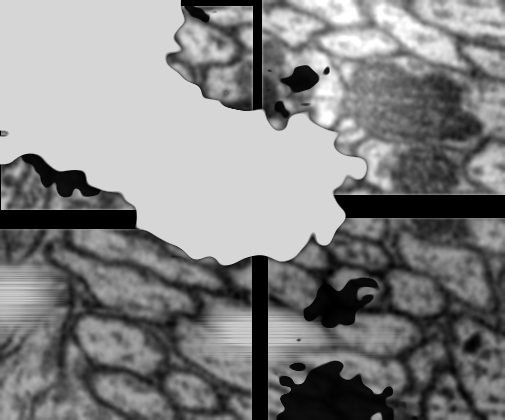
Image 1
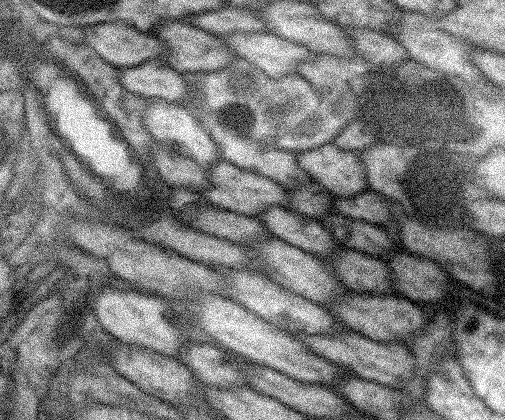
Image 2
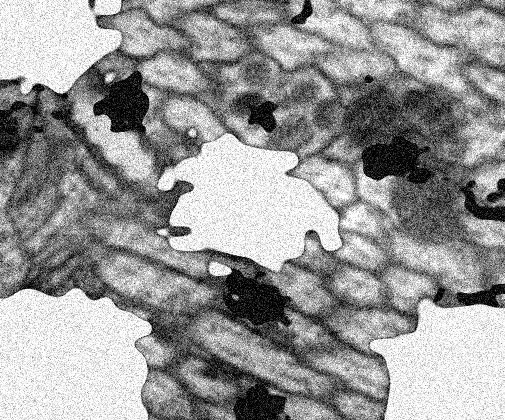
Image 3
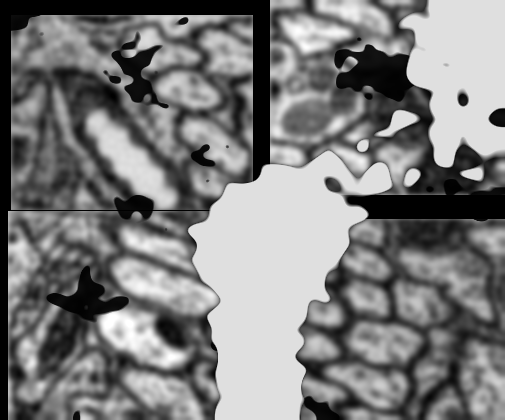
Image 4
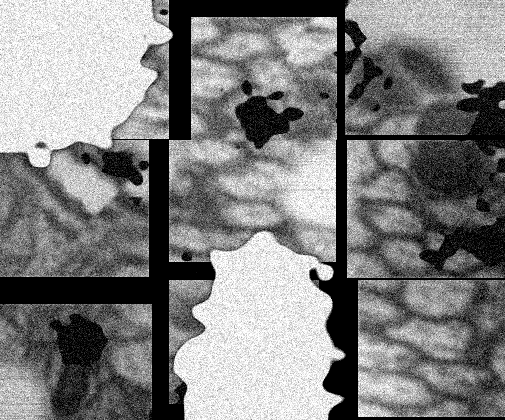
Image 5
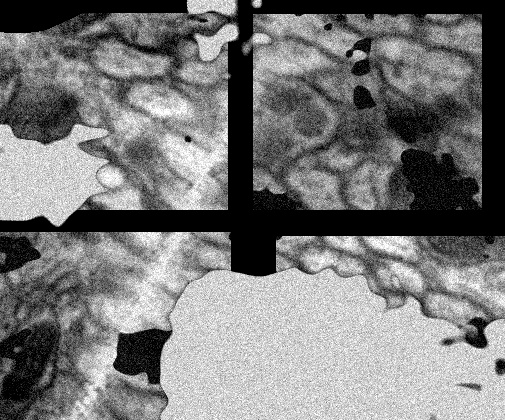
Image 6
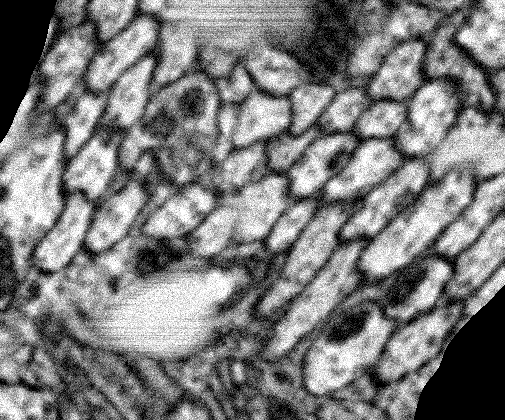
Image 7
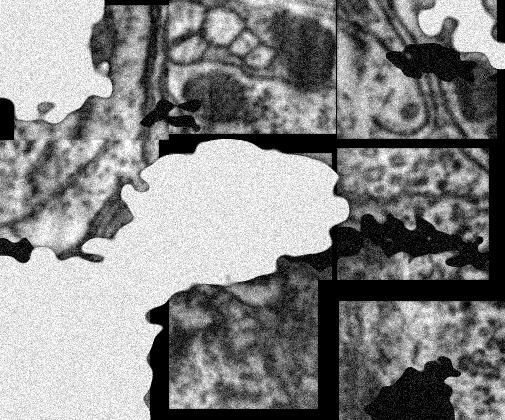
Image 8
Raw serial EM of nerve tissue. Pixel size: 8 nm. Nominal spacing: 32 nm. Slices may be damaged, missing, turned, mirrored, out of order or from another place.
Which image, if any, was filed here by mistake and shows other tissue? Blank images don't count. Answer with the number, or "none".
8

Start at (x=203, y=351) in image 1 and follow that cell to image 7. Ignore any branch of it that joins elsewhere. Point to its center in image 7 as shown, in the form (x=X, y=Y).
(x=404, y=237)

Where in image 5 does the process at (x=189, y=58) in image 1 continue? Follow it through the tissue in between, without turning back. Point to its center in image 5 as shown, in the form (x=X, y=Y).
(x=206, y=80)

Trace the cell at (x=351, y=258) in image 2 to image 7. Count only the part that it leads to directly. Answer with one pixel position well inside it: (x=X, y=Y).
(x=383, y=118)

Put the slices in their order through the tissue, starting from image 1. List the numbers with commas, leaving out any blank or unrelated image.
1, 2, 3, 4, 5, 6, 7

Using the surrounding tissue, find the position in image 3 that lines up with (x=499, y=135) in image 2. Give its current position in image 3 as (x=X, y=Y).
(x=486, y=145)

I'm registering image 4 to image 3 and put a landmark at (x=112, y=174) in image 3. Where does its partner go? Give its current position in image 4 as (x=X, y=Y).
(x=122, y=189)

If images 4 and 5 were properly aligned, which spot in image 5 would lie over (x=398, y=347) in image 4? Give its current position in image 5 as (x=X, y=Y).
(x=448, y=294)

